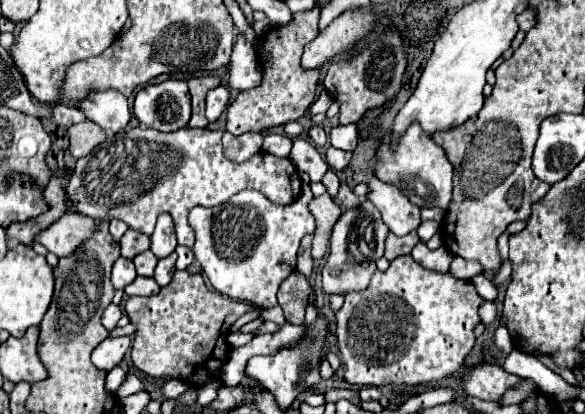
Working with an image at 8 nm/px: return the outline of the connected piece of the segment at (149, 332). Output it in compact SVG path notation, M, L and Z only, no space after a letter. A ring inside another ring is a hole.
M186 270L176 272L172 282L168 286L164 286L160 290L160 294L148 296L148 298L132 296L126 300L124 308L126 308L132 324L136 324L136 328L138 328L134 334L134 340L132 340L132 360L134 360L136 368L152 378L168 376L168 378L184 380L184 382L192 384L194 388L202 388L214 380L220 380L216 374L222 372L224 360L228 360L228 352L232 352L232 346L226 340L230 334L230 326L240 316L254 310L254 306L248 302L236 302L224 294L208 290L202 274L188 274Z

